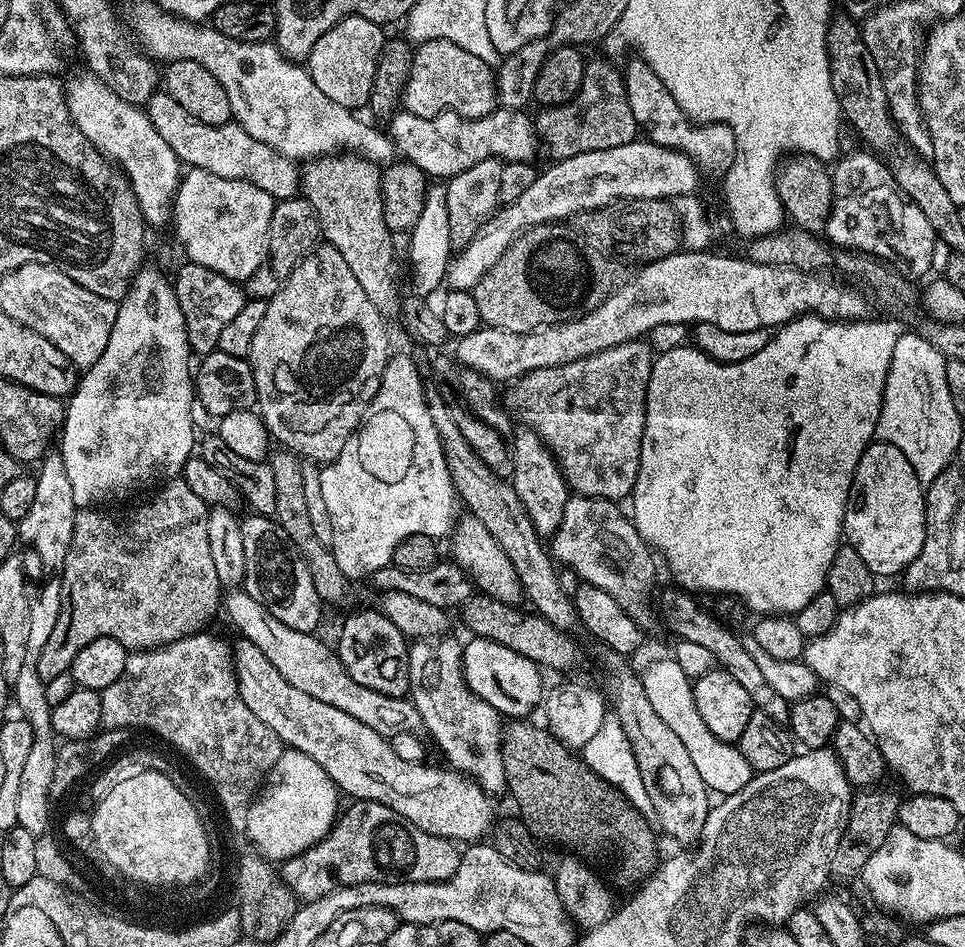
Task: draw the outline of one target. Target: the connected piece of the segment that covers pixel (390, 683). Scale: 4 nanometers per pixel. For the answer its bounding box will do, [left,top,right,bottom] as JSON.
[338,612,410,696]

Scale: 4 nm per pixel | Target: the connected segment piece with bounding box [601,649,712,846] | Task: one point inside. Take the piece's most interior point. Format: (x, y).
(680, 799)

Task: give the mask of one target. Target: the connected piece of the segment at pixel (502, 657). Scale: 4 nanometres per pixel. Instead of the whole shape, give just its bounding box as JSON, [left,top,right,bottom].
[462,639,546,718]

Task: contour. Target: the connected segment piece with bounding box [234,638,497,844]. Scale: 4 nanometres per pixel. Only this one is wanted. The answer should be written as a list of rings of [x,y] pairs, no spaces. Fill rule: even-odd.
[[[243,638],[237,641],[236,646],[234,644],[234,669],[237,688],[246,706],[250,706],[251,713],[259,721],[270,726],[270,730],[274,730],[284,746],[296,748],[302,754],[314,758],[314,762],[318,762],[318,766],[322,766],[322,770],[330,774],[337,789],[345,797],[352,796],[348,798],[353,801],[373,800],[384,804],[424,833],[434,834],[435,837],[460,844],[475,843],[491,831],[497,815],[496,804],[493,798],[487,795],[485,787],[458,770],[447,767],[438,769],[426,766],[427,763],[424,762],[403,761],[398,754],[394,754],[389,741],[382,733],[370,730],[370,726],[358,722],[358,718],[350,718],[350,714],[338,710],[338,706],[326,706],[326,702],[318,702],[318,698],[310,698],[306,690],[298,690],[298,686],[290,686],[290,682],[286,682],[286,678],[282,678],[282,674],[274,670],[274,662],[270,662],[270,658],[266,658],[266,654],[262,654],[262,650],[254,646],[254,642]]]

